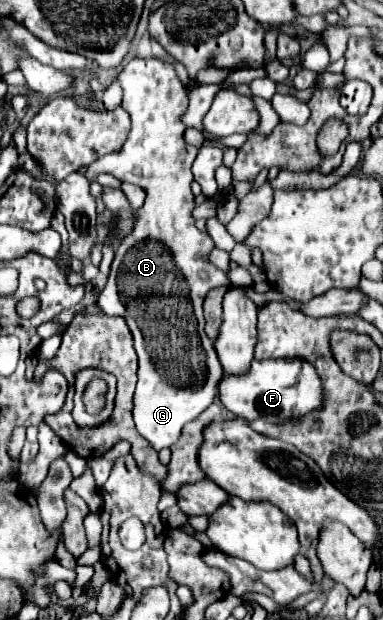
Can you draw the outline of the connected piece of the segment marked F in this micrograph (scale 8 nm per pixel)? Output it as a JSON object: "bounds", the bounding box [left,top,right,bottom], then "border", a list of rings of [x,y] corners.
{"bounds":[218,358,324,424],"border":[[[270,358],[260,362],[254,360],[250,372],[242,374],[242,378],[222,378],[218,392],[224,408],[246,422],[258,418],[270,420],[272,424],[294,422],[308,412],[320,410],[324,402],[324,386],[316,368],[300,358]]]}

